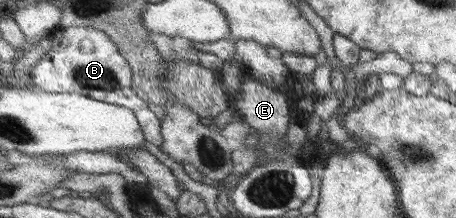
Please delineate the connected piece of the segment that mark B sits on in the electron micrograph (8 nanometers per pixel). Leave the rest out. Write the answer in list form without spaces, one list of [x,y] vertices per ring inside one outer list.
[[[69,26],[53,30],[47,38],[51,40],[50,50],[31,70],[30,79],[33,79],[34,87],[51,93],[77,93],[103,103],[125,107],[134,112],[147,143],[161,146],[161,123],[147,108],[147,102],[133,90],[133,71],[125,57],[119,55],[118,48],[111,43],[105,31],[93,27]]]

